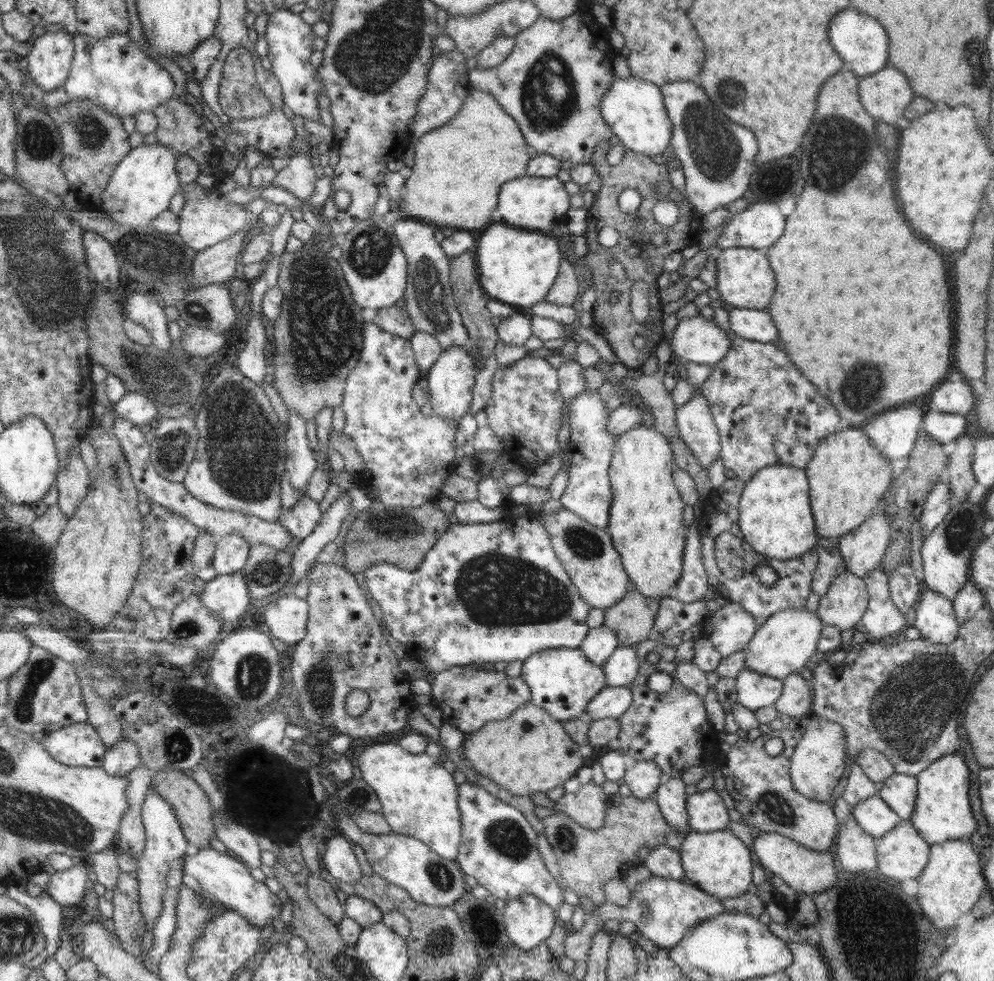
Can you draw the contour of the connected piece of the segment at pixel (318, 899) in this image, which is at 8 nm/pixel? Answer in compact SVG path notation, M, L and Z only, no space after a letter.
M310 875L307 878L307 895L319 911L336 925L345 917L344 905L326 879Z

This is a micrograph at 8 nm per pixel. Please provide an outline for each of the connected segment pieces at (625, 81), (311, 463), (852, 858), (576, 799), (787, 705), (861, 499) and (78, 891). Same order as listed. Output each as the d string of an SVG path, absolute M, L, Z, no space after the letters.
M615 77L601 105L602 117L612 130L614 141L622 141L626 150L649 157L670 146L673 125L665 108L660 86L636 77Z
M289 411L288 429L285 432L286 472L296 494L306 493L306 485L316 468L314 451L308 441L306 419L298 411Z
M854 817L848 822L840 824L835 838L836 854L838 862L844 870L848 872L858 872L858 870L876 870L876 838L869 835L856 823Z
M590 781L582 784L576 792L565 792L553 808L535 806L535 814L545 820L554 811L566 813L580 826L598 830L604 824L607 798L601 786Z
M799 673L789 674L783 680L782 694L773 704L780 715L805 722L812 713L813 691L811 685Z
M862 428L842 429L823 438L804 471L816 533L826 538L852 534L854 529L872 517L878 500L893 482L892 462L870 441Z
M86 863L74 864L69 870L62 872L56 871L55 874L51 874L50 880L47 883L39 883L43 886L44 893L50 893L56 902L63 907L80 906L84 899L86 891L91 888L90 881L91 868Z

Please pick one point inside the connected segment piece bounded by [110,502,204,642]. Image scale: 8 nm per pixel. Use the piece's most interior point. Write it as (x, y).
(165, 578)

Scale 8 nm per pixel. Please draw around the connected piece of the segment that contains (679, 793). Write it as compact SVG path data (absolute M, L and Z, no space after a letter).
M680 777L665 778L654 794L654 799L658 803L664 819L676 831L688 829L687 796L686 783Z

